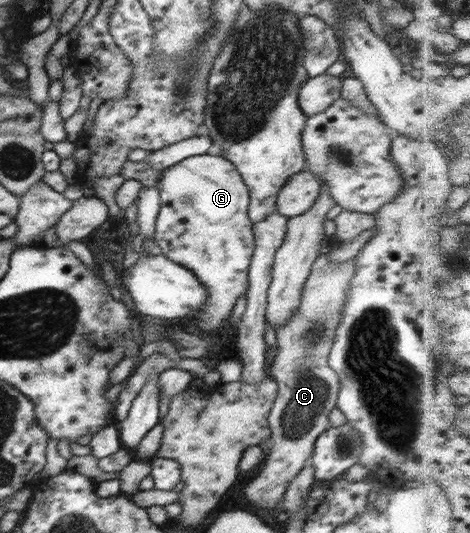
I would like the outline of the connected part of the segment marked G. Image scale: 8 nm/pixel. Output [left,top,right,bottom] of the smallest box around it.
[153,154,255,334]

